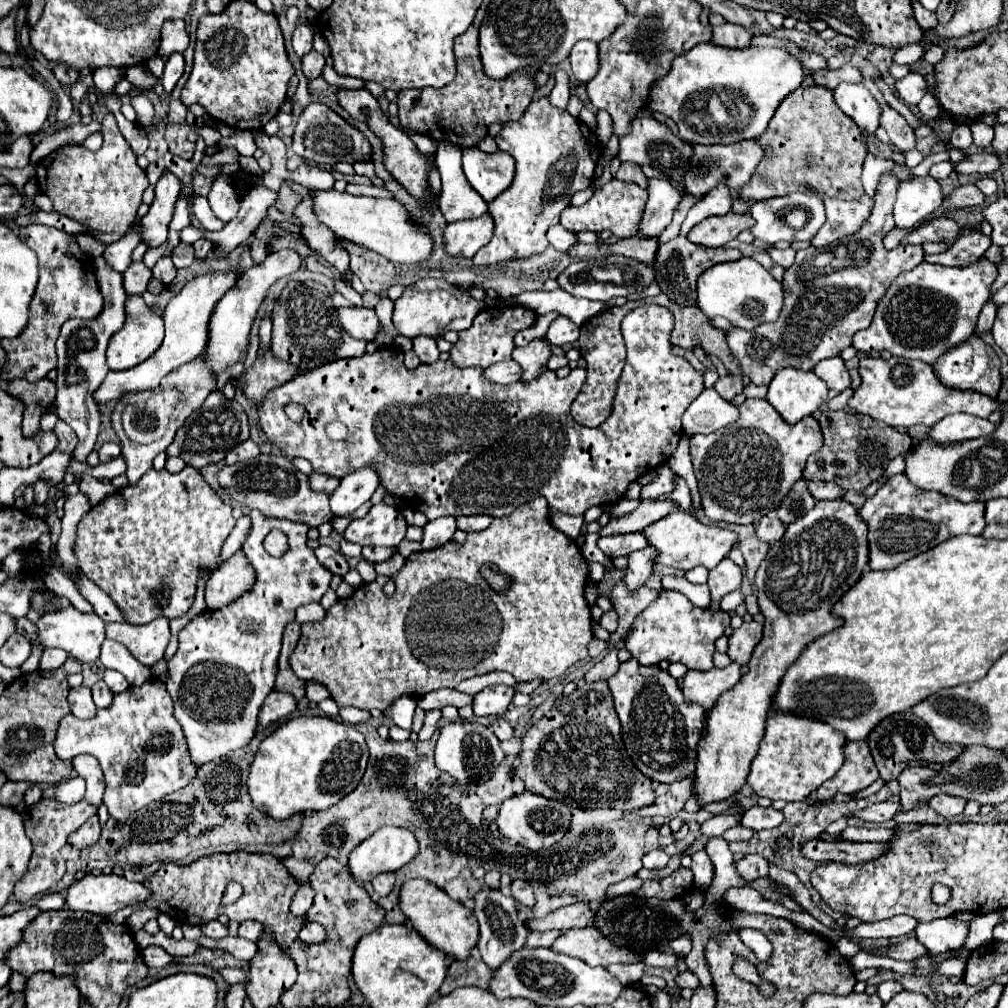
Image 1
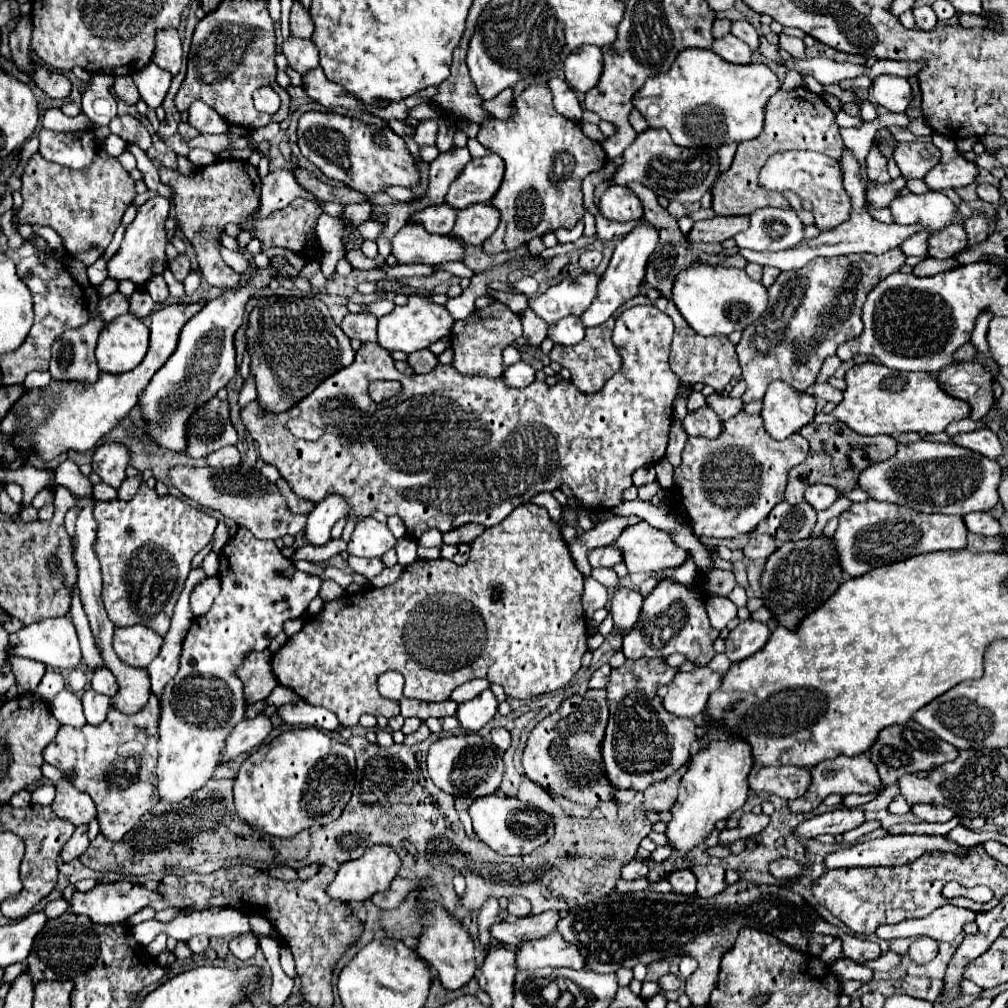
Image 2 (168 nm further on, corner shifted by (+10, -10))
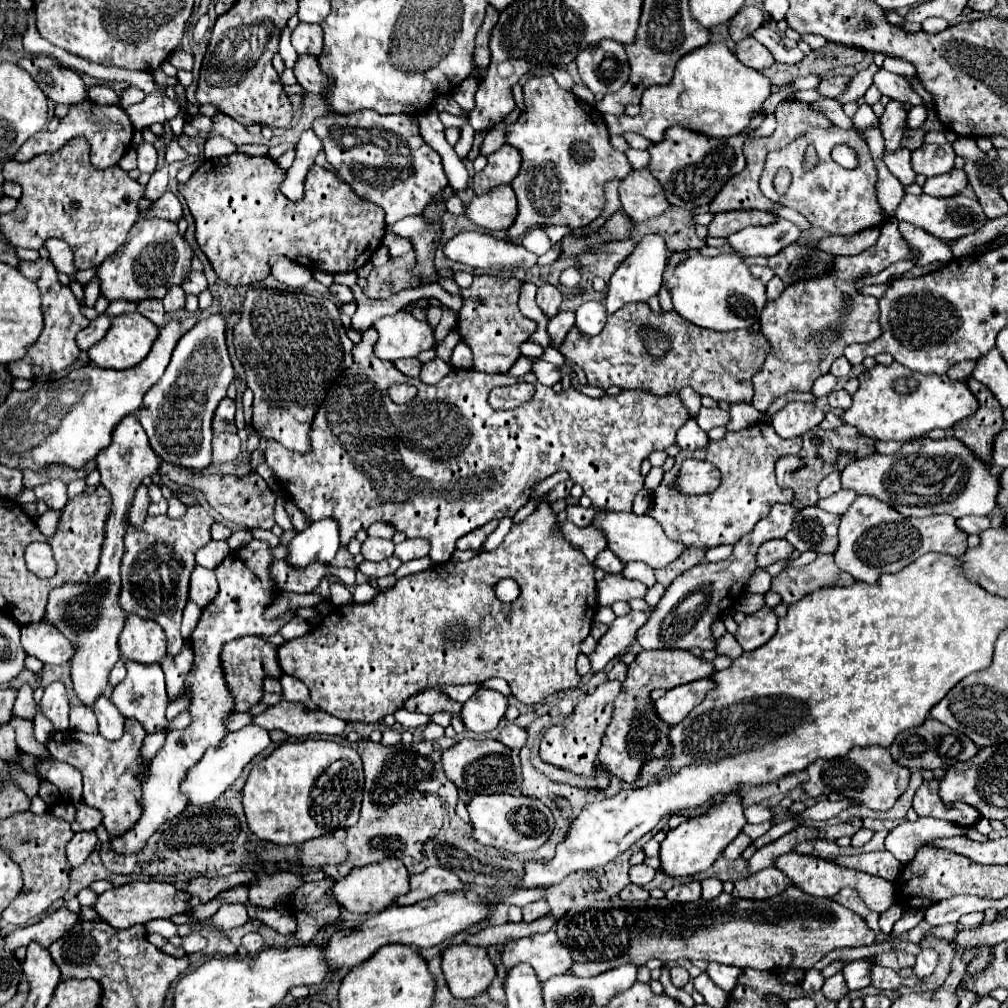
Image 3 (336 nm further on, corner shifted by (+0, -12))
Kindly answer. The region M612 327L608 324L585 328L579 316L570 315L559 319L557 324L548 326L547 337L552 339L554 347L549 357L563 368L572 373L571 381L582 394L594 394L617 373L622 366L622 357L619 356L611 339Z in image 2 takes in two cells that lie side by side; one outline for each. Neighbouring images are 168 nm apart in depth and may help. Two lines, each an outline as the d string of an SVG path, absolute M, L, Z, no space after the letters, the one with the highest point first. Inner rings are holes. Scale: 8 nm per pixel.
M579 316L563 317L557 324L548 326L547 337L555 346L576 345L585 337L585 325L582 325Z
M608 324L585 328L585 337L576 345L554 346L549 357L563 368L572 373L571 381L582 394L594 394L602 389L602 386L617 373L622 366L622 357L619 356L611 339L612 327Z

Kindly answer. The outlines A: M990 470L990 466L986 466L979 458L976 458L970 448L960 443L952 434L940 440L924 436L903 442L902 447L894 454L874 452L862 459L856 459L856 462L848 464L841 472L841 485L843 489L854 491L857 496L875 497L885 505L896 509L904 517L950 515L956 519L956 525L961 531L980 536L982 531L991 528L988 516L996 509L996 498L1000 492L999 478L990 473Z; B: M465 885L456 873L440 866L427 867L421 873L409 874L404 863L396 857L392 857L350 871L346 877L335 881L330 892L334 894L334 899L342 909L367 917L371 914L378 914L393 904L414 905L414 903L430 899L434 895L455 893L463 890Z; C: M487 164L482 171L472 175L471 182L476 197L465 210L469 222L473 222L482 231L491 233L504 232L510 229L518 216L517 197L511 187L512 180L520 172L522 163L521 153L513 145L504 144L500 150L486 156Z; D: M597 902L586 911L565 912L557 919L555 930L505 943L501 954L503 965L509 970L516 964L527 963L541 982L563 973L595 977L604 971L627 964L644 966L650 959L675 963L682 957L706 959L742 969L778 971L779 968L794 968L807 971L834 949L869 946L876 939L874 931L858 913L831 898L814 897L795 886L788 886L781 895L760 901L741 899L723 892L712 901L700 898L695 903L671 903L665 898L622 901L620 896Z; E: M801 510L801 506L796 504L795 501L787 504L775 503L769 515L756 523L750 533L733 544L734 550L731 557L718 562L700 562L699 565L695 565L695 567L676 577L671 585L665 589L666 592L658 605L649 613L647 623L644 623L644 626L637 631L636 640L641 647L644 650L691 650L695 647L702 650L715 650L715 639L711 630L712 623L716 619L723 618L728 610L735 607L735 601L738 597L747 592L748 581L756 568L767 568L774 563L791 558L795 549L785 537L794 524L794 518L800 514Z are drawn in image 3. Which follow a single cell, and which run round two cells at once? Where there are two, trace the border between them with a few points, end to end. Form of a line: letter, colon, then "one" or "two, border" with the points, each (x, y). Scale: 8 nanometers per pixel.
A: two, border (987, 516), (966, 515), (956, 519)
B: two, border (411, 874), (408, 880), (407, 891), (401, 894), (394, 903)
C: two, border (510, 184), (500, 183), (486, 192), (476, 194)
D: two, border (555, 929), (557, 939), (570, 952), (572, 962), (568, 970), (569, 972)
E: two, border (784, 538), (772, 538), (758, 548), (755, 555), (757, 567)

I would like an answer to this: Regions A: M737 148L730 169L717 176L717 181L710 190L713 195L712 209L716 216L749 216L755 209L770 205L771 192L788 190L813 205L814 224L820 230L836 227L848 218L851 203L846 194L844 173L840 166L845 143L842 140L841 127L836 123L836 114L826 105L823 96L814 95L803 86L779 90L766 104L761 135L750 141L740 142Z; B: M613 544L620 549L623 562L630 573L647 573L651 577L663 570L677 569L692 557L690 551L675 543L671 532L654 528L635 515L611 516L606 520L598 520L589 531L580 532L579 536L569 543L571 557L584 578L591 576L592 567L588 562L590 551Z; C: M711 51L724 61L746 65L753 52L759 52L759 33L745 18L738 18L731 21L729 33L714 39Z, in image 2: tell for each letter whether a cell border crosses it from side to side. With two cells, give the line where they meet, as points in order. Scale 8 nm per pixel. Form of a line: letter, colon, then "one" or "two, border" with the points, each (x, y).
A: two, border (839, 164), (816, 150), (779, 150), (765, 161), (757, 176), (758, 181), (771, 191)
B: two, border (641, 520), (627, 525), (617, 536), (614, 543)
C: two, border (729, 33), (737, 36), (753, 51)

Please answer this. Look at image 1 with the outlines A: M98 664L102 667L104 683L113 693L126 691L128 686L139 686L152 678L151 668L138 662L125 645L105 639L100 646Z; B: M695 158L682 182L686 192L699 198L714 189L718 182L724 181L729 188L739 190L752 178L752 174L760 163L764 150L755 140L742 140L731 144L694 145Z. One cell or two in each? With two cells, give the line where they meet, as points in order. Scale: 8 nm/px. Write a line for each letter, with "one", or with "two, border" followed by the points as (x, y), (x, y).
A: two, border (103, 669), (112, 668), (117, 670), (127, 680), (129, 685)
B: one

